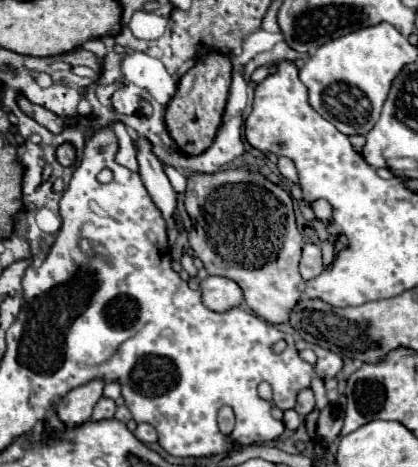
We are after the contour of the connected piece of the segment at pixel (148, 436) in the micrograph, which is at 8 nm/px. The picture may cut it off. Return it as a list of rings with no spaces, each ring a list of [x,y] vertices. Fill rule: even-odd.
[[[140,423],[140,425],[136,427],[134,435],[136,435],[136,437],[142,441],[142,443],[154,443],[154,441],[158,439],[156,429],[154,429],[152,425],[148,425],[148,423]]]

